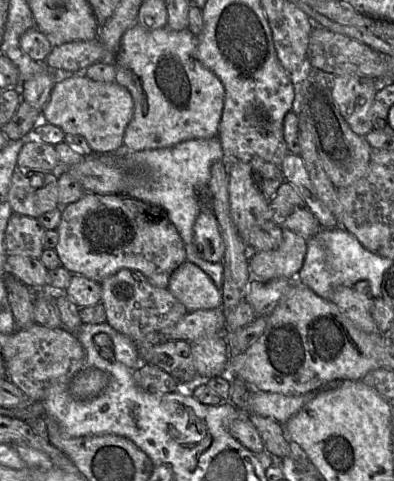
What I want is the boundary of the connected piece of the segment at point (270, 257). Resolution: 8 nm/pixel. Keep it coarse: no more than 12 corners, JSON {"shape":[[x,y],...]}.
{"shape":[[282,229],[278,248],[250,252],[250,279],[296,280],[305,238]]}

